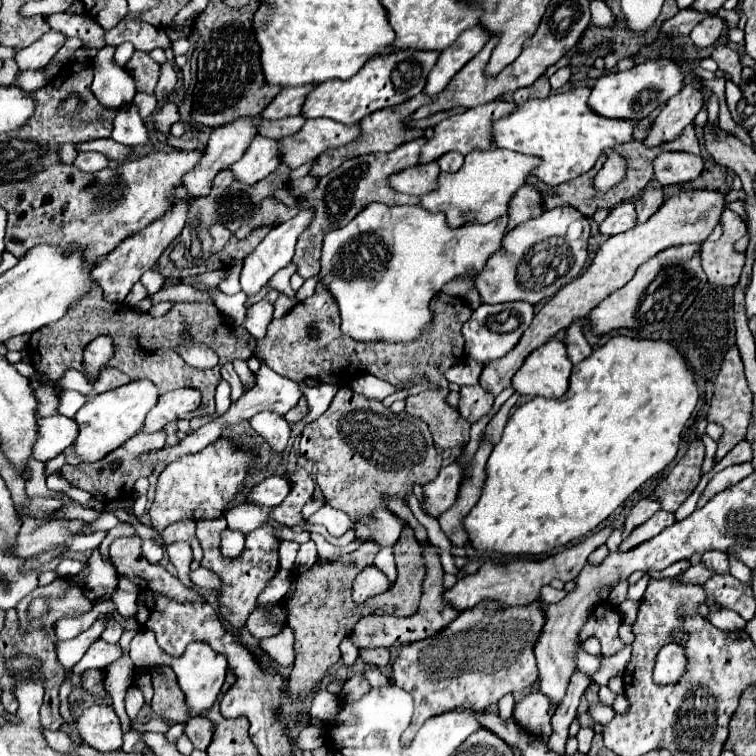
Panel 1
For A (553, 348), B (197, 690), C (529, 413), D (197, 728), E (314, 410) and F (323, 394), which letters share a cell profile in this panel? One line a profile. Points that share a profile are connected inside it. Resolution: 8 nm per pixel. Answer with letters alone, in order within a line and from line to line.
A
B
C
D
E F

